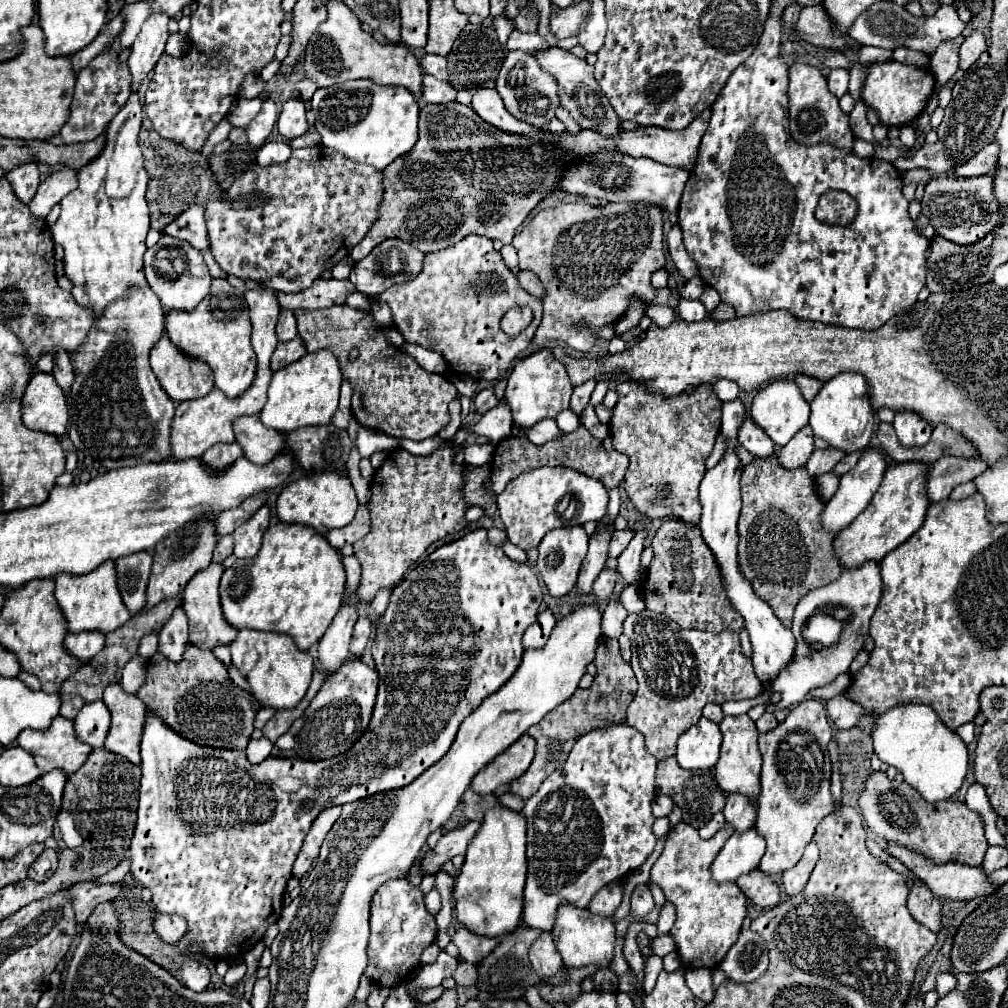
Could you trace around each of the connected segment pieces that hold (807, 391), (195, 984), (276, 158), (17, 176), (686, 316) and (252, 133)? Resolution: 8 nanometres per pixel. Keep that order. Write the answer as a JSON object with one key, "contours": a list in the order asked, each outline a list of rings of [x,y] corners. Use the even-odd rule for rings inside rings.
{"contours":[[[[797,374],[795,382],[797,382],[797,386],[799,386],[799,390],[801,390],[801,394],[805,396],[807,402],[811,402],[817,396],[817,392],[821,390],[821,386],[823,386],[823,382],[819,382],[817,378],[805,376],[805,374]]],[[[189,958],[183,962],[181,976],[183,976],[183,984],[195,992],[203,992],[211,982],[211,970],[195,958]]],[[[267,142],[267,144],[261,146],[259,152],[257,152],[257,164],[259,164],[259,166],[281,164],[281,162],[287,162],[289,154],[291,154],[289,144],[285,144],[285,142]]],[[[25,164],[25,166],[19,166],[19,168],[13,168],[11,172],[5,174],[5,178],[9,180],[13,192],[17,194],[17,198],[23,202],[23,204],[29,204],[37,192],[37,186],[41,182],[39,178],[39,170],[37,170],[37,164]]],[[[681,300],[679,314],[683,314],[683,320],[687,320],[687,322],[697,322],[707,316],[707,310],[699,300]]],[[[263,98],[263,106],[261,106],[259,114],[245,128],[247,136],[249,136],[249,144],[253,148],[265,144],[273,126],[275,126],[275,122],[277,122],[277,104],[271,98]]]]}

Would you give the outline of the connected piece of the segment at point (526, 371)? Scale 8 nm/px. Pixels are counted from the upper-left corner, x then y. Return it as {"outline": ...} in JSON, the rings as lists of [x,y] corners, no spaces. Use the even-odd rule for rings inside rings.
{"outline":[[[543,348],[527,358],[521,358],[507,382],[505,390],[505,400],[511,406],[513,412],[513,422],[521,428],[527,430],[541,418],[555,418],[561,410],[569,408],[569,398],[571,398],[573,386],[569,384],[569,376],[565,372],[565,366],[553,356],[551,350]]]}

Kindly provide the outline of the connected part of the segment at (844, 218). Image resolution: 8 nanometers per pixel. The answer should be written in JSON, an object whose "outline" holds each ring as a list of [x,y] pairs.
{"outline":[[[829,190],[825,196],[819,198],[819,204],[815,208],[815,218],[823,224],[837,224],[837,226],[849,226],[855,220],[857,204],[853,198],[845,198],[845,192]]]}

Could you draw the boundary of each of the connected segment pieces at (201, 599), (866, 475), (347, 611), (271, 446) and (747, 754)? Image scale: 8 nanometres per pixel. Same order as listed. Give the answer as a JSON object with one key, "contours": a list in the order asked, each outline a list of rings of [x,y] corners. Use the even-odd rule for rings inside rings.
{"contours":[[[[211,564],[207,570],[203,570],[201,574],[195,574],[189,584],[185,586],[183,592],[183,610],[189,616],[189,640],[191,644],[205,648],[205,650],[213,650],[217,646],[223,644],[231,644],[233,638],[237,638],[237,628],[233,628],[221,610],[221,602],[219,602],[219,580],[223,574],[223,566],[221,564]]],[[[867,446],[863,450],[857,466],[853,470],[849,470],[847,474],[841,476],[841,484],[839,484],[837,494],[825,504],[825,510],[823,510],[823,526],[827,530],[831,530],[833,534],[837,534],[845,526],[849,526],[849,522],[853,522],[867,508],[867,504],[871,502],[873,494],[877,492],[877,488],[879,488],[879,484],[883,480],[885,468],[887,468],[887,462],[885,462],[883,452],[877,450],[875,446]]],[[[347,602],[341,606],[333,624],[319,640],[319,664],[327,674],[335,672],[349,658],[349,642],[353,636],[353,626],[357,622],[357,604]]],[[[259,416],[237,418],[233,430],[237,444],[245,450],[245,458],[255,464],[267,464],[287,450],[283,436],[273,428],[265,428]]],[[[725,716],[721,726],[723,734],[723,746],[721,746],[721,758],[715,766],[715,778],[723,792],[741,792],[753,802],[757,802],[757,794],[761,792],[759,786],[759,772],[761,772],[761,752],[757,746],[757,728],[755,722],[749,716]]]]}

